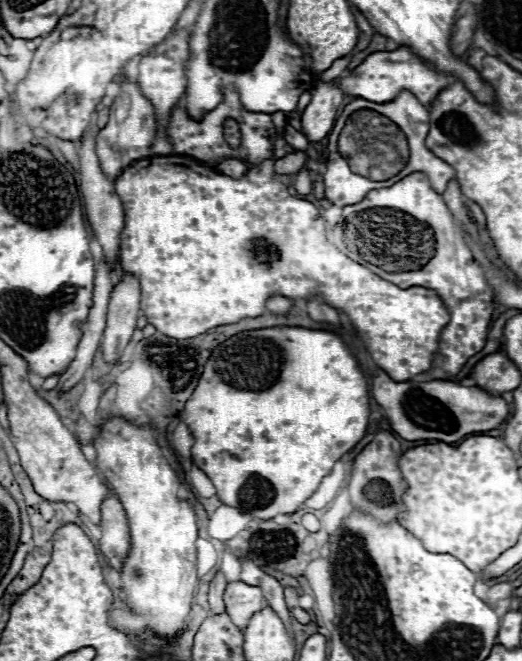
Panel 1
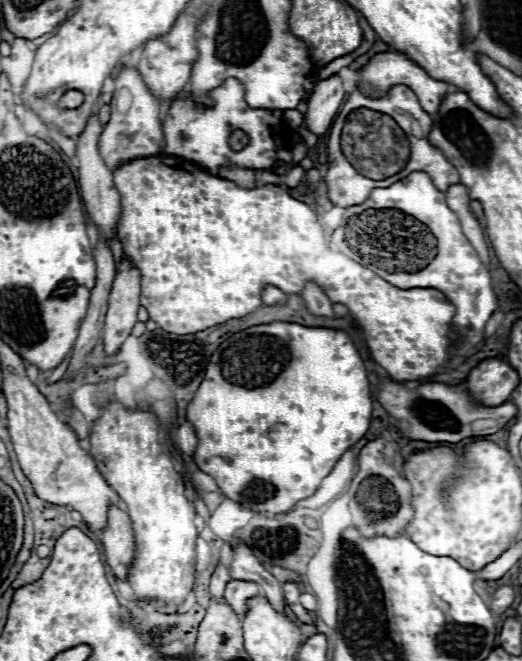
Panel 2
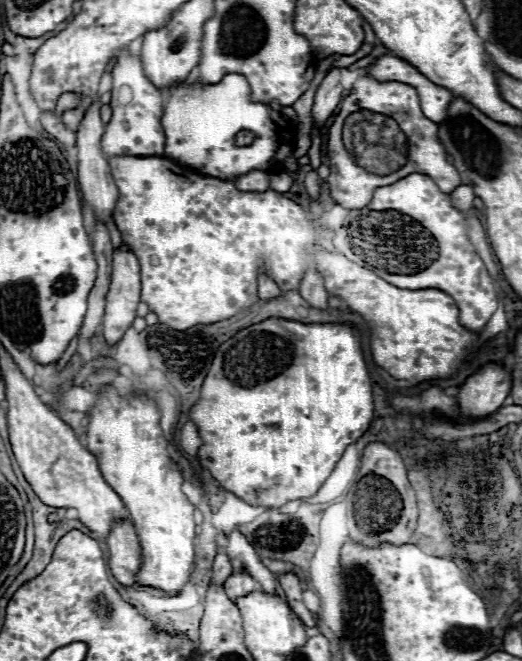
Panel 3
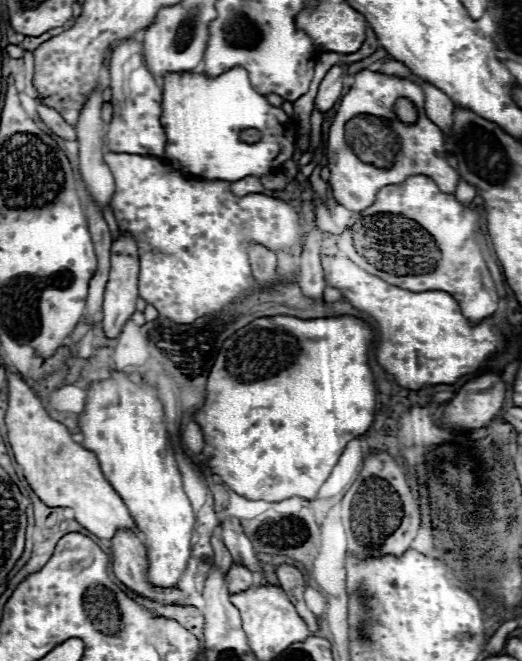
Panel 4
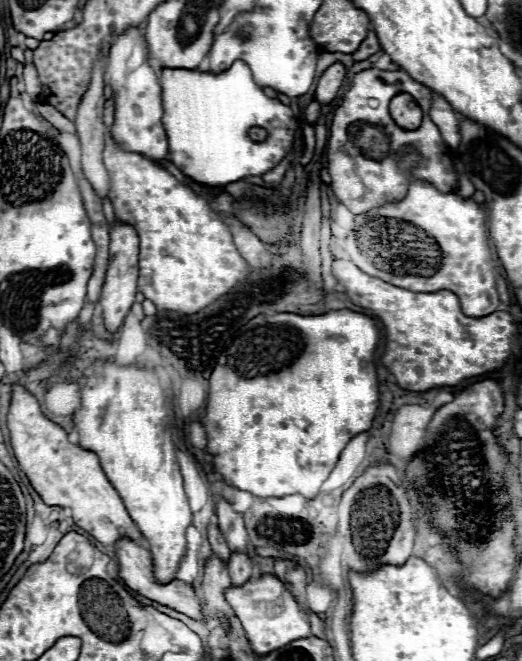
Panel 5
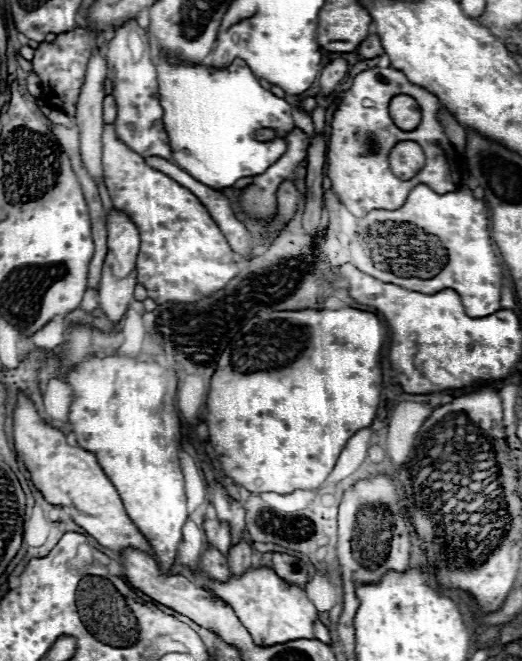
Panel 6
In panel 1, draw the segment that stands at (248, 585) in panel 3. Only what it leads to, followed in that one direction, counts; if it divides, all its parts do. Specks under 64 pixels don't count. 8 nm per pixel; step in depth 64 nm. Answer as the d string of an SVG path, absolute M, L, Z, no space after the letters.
M232 582L226 586L224 604L230 620L234 620L238 630L244 632L246 624L250 622L250 616L264 608L264 596L262 590L256 586L248 586L244 582Z

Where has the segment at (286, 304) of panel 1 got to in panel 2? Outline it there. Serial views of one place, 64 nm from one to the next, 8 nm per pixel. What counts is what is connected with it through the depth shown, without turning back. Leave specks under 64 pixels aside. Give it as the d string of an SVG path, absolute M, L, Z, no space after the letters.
M268 286L268 288L264 290L264 294L262 294L262 302L264 302L264 304L286 304L286 294L280 292L280 290L274 288L274 286Z

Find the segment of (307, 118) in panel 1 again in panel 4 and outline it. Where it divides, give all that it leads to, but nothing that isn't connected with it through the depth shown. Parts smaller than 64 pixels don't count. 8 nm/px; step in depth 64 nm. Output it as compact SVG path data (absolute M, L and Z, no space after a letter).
M332 66L328 70L328 74L324 76L320 88L318 88L318 96L316 96L316 108L324 114L328 112L336 100L342 94L342 68L340 66Z

